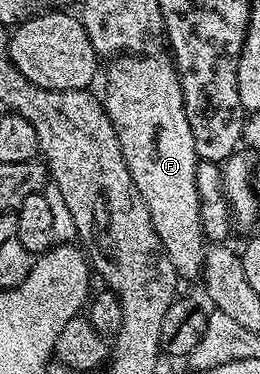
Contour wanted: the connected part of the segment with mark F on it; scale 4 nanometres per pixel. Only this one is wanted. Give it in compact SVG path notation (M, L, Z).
M124 53L108 62L111 64L107 67L107 116L115 126L133 185L137 185L137 193L141 193L149 209L153 229L157 237L161 237L161 245L165 253L169 253L173 269L180 280L198 280L209 246L201 229L197 197L195 170L200 157L195 151L193 133L185 117L179 70L170 54L150 55L140 57L135 53Z

